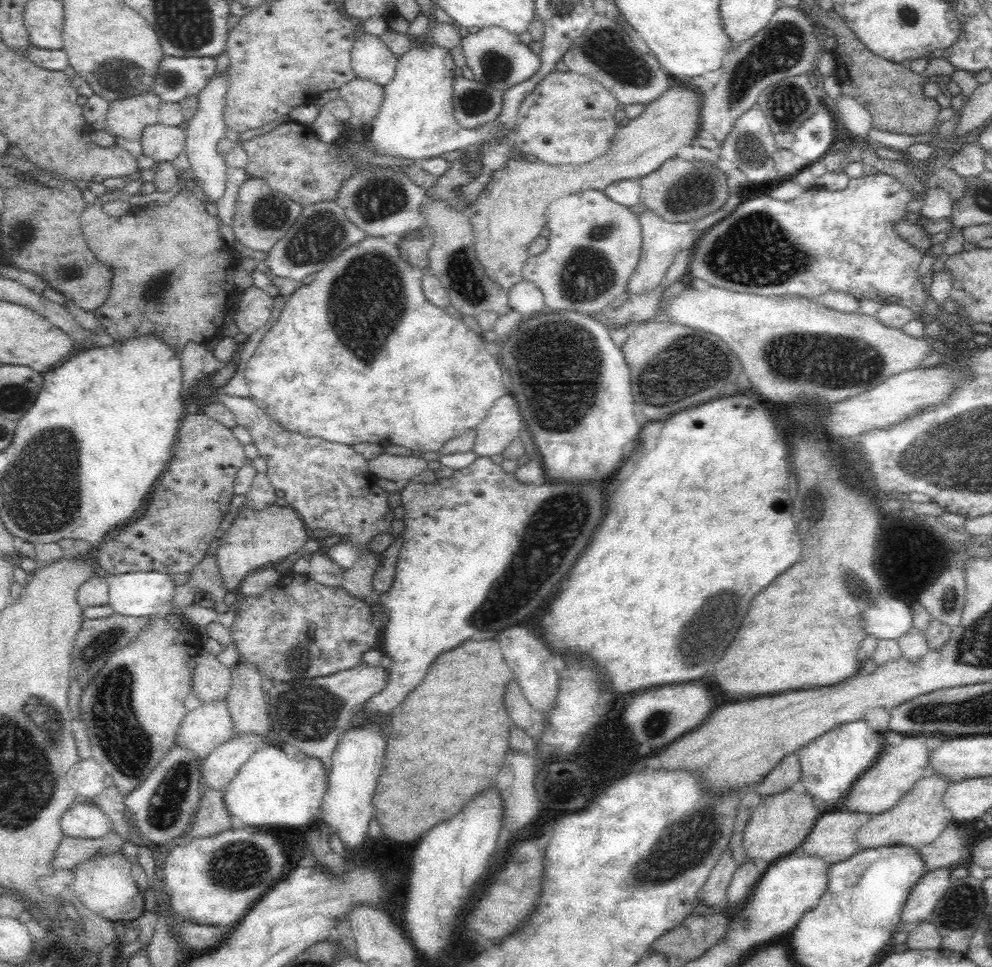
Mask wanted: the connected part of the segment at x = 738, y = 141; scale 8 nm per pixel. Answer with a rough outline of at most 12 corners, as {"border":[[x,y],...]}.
{"border":[[758,102],[718,150],[750,184],[778,180],[778,152]]}

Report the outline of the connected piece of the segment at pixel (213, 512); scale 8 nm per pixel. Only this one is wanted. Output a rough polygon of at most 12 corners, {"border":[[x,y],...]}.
{"border":[[186,414],[146,508],[100,572],[192,574],[218,542],[246,446]]}

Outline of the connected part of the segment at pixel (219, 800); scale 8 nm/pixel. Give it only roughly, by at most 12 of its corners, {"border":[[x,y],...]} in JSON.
{"border":[[204,788],[186,840],[236,826],[220,790]]}

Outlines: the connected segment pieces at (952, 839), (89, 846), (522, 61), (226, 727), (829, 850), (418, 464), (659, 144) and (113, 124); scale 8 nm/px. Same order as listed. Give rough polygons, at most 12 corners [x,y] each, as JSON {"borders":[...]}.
{"borders":[[[948,826],[938,840],[918,852],[926,870],[954,868],[968,846],[958,826]],[[116,832],[94,840],[64,836],[52,860],[74,870],[94,856],[122,852]],[[464,32],[462,56],[474,82],[498,92],[542,66],[518,34]],[[228,700],[188,712],[176,742],[200,760],[234,738]],[[822,812],[798,852],[844,862],[874,814]],[[382,454],[368,460],[376,478],[410,484],[428,470],[424,458]],[[680,84],[590,164],[508,160],[462,212],[504,290],[552,202],[644,178],[696,144],[702,100]],[[158,94],[110,102],[106,124],[118,138],[142,142],[160,124]]]}

